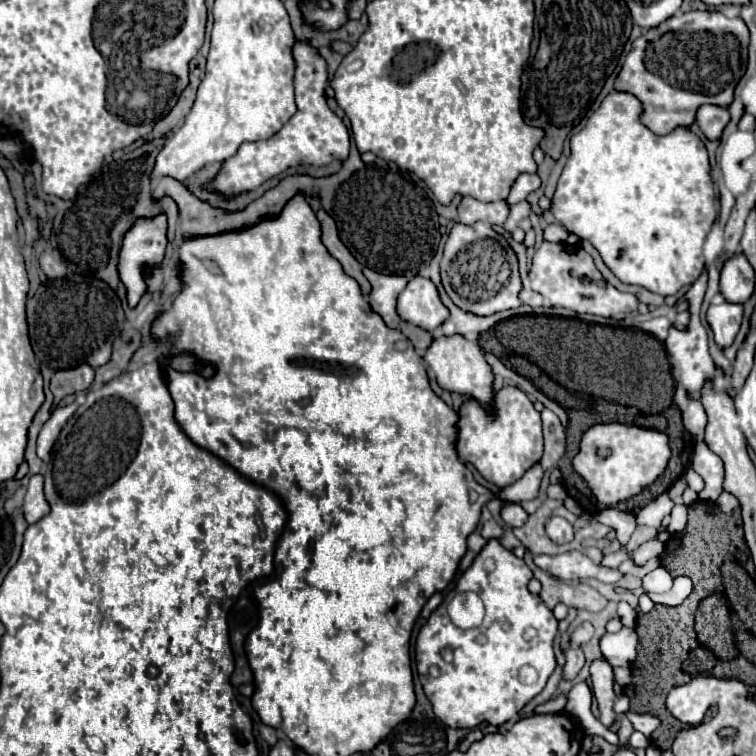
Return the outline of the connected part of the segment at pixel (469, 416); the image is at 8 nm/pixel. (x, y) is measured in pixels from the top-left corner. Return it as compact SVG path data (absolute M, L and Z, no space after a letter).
M503 386L493 394L487 406L479 404L475 398L465 398L459 408L455 448L463 462L471 462L487 482L503 490L541 460L541 414L517 386Z

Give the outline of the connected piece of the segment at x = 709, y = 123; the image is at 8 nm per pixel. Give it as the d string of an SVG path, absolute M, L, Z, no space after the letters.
M703 104L703 108L699 108L697 112L697 124L709 140L719 140L727 122L729 122L729 112L723 106Z

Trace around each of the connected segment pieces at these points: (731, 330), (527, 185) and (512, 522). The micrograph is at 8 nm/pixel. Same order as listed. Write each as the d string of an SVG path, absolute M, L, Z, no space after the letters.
M721 302L721 304L713 304L707 310L707 322L715 334L715 342L725 348L731 346L731 342L735 340L739 326L741 326L741 318L743 318L743 306L741 304L731 304L731 302Z
M521 174L519 180L513 184L511 188L511 194L507 198L509 204L517 204L521 200L527 198L527 194L531 194L533 190L537 190L541 186L541 180L537 174Z
M503 502L501 518L503 518L503 522L505 522L507 526L517 528L517 526L523 526L523 524L525 524L527 512L525 512L517 502Z

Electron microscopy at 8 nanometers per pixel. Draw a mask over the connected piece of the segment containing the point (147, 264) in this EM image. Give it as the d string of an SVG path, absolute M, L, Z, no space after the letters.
M165 214L135 220L131 230L123 238L123 248L121 248L119 254L118 272L119 278L121 278L121 282L127 290L129 308L137 306L141 296L147 292L145 274L147 274L147 270L153 270L161 264L161 260L165 258L165 248L167 248L167 216Z

